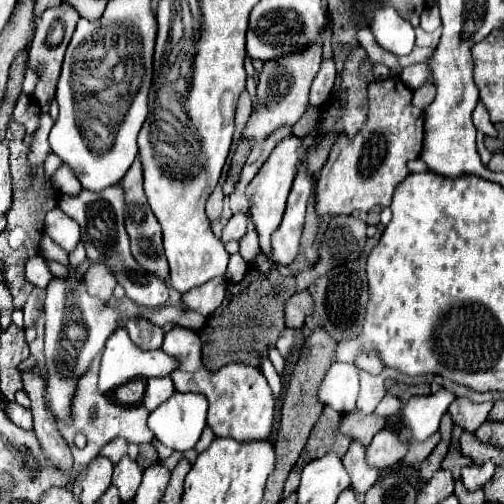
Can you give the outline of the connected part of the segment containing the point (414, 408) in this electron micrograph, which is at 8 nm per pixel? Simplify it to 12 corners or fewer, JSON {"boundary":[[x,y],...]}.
{"boundary":[[441,388],[413,396],[403,406],[403,422],[415,440],[437,432],[441,416],[455,400]]}

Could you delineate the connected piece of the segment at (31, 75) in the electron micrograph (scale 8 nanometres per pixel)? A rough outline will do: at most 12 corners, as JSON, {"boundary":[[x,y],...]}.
{"boundary":[[29,68],[25,70],[22,92],[31,94],[35,90],[39,72]]}

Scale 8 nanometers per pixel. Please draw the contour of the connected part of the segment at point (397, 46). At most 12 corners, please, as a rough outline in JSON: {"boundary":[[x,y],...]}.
{"boundary":[[381,4],[369,22],[375,42],[409,54],[415,30],[393,6]]}

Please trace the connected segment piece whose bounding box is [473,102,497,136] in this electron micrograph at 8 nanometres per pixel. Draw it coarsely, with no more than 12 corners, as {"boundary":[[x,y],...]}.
{"boundary":[[481,102],[473,110],[473,124],[485,136],[497,136]]}

